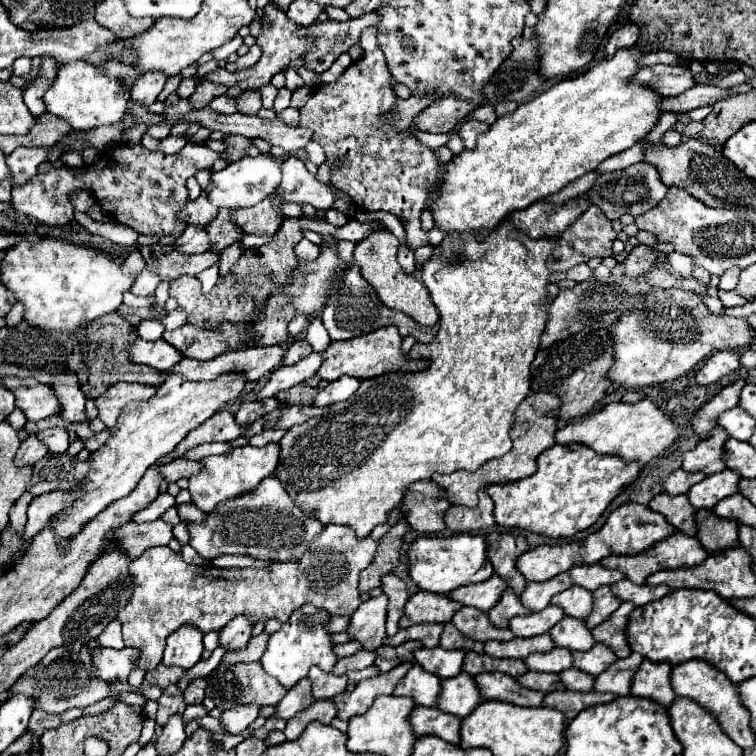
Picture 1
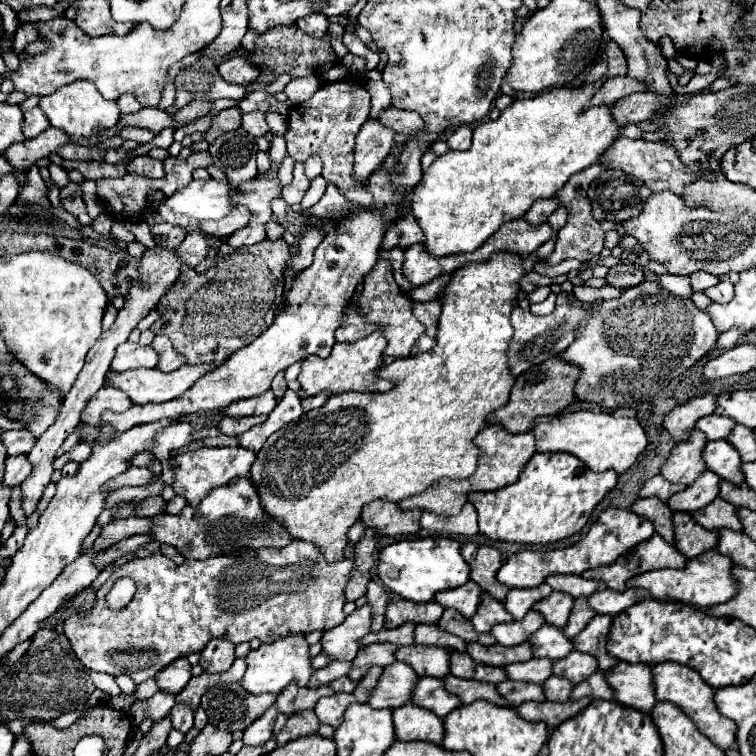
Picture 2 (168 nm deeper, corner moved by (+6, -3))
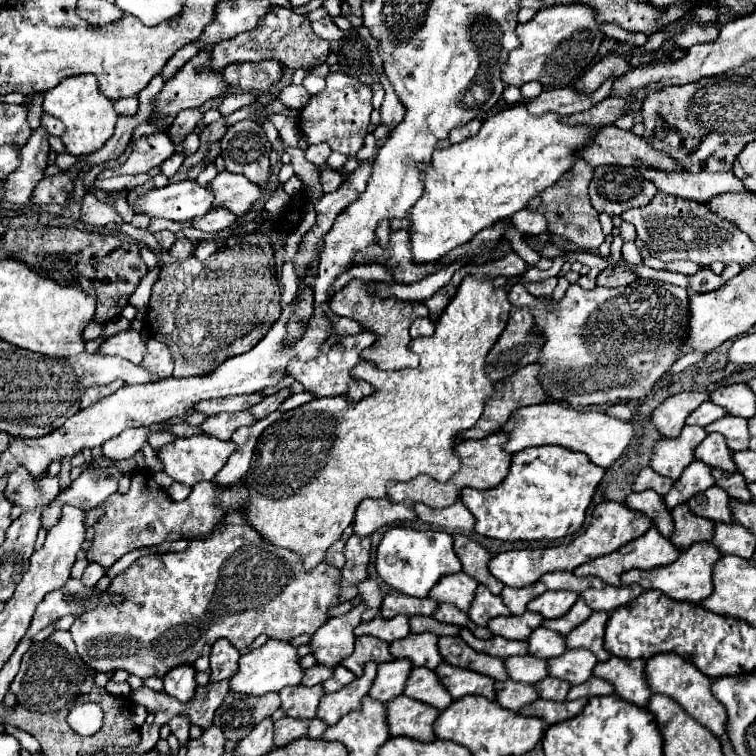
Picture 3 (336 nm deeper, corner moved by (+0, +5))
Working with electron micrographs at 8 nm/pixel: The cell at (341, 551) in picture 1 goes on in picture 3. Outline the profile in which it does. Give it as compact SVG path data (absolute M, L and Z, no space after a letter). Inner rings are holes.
M230 512L224 524L206 540L190 540L184 552L146 554L130 568L112 578L108 596L124 594L120 604L96 604L94 609L77 617L70 628L80 658L96 672L114 672L118 668L140 676L164 676L180 664L192 664L200 656L208 656L216 640L226 638L238 650L248 648L260 634L276 640L292 640L298 634L314 634L330 620L330 608L340 604L340 570L332 564L318 564L306 572L298 552L278 548L258 534L238 512Z

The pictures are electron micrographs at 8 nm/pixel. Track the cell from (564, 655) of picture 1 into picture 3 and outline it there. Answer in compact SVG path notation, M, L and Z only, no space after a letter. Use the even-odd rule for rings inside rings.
M530 654L526 656L512 656L504 660L504 666L508 670L508 676L516 682L530 682L536 684L542 678L548 676L548 660L534 658Z

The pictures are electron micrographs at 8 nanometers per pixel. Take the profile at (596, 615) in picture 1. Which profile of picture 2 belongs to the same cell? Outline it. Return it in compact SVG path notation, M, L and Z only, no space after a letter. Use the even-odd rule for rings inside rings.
M584 596L576 598L574 600L574 608L570 612L570 618L568 618L568 624L562 628L564 636L566 638L574 638L578 632L584 630L584 626L594 618L594 610L588 608L588 602Z

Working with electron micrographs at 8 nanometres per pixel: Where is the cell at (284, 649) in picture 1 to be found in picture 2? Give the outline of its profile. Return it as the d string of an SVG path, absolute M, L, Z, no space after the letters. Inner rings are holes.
M292 634L288 638L276 640L272 646L260 646L258 650L250 650L246 656L246 672L240 680L240 686L250 694L280 694L284 686L290 682L296 682L298 686L306 686L308 678L312 676L310 656L308 656L308 644L302 634Z

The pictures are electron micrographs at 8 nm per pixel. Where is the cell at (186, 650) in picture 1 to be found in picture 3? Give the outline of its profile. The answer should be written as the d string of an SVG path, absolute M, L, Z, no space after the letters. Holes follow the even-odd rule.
M176 666L174 670L170 670L170 674L166 674L164 680L164 692L178 698L180 702L186 702L194 696L194 688L196 688L196 680L194 680L194 666Z

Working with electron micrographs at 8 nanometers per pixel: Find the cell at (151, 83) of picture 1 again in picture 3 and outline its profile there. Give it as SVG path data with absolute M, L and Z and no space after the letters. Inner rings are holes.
M136 96L118 98L118 100L114 100L114 108L116 108L118 114L128 114L128 116L132 116L132 114L136 114L134 110L138 110L138 98L136 98Z

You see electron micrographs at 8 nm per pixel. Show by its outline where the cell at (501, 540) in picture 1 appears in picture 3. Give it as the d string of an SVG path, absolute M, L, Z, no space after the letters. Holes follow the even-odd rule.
M454 534L454 550L456 550L466 574L470 574L478 584L488 586L492 594L502 592L504 584L498 578L494 578L488 570L488 562L492 556L484 546L480 546L476 540L472 540L464 534Z

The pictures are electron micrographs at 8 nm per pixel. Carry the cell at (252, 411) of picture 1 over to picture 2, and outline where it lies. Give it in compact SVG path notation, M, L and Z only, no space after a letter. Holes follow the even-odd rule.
M246 416L246 418L222 418L218 422L218 430L224 436L240 436L242 432L250 430L256 424L262 424L266 416Z

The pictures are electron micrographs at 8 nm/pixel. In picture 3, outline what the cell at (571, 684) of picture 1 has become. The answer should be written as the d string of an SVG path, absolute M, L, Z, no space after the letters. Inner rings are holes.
M544 678L542 682L536 682L536 690L540 694L540 698L544 700L554 700L554 702L564 702L566 694L570 690L568 682L562 682L558 678Z

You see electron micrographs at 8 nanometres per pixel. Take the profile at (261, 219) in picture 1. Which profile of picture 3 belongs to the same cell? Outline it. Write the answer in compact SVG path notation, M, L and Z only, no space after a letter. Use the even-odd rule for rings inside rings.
M212 208L206 216L194 218L192 226L196 230L202 230L202 232L220 232L220 230L236 224L236 220L238 220L238 216L232 214L230 210L226 210L226 208Z

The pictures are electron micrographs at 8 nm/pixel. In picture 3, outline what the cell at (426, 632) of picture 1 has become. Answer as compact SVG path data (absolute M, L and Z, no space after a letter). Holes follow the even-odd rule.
M396 616L396 618L374 618L372 622L362 622L356 630L354 630L356 636L376 636L384 642L394 642L394 640L400 640L400 638L406 638L410 634L410 626L408 626L408 616Z

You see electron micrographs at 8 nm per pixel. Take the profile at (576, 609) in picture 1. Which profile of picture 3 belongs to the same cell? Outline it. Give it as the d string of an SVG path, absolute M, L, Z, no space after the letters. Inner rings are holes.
M546 590L542 596L534 598L528 602L528 610L542 614L544 618L560 618L562 614L566 614L572 604L578 600L576 592L564 592L564 590Z

